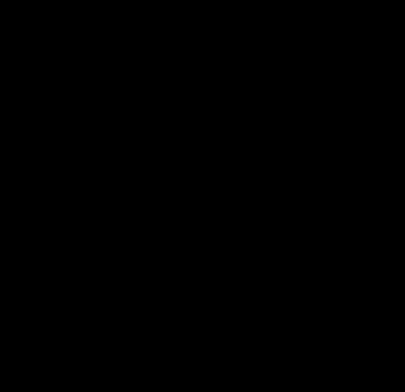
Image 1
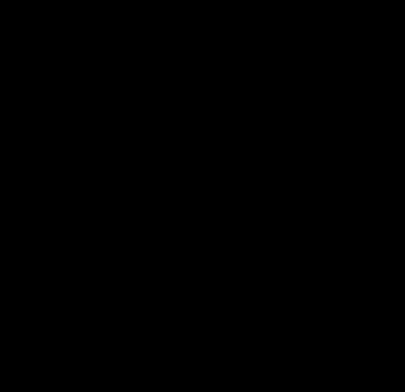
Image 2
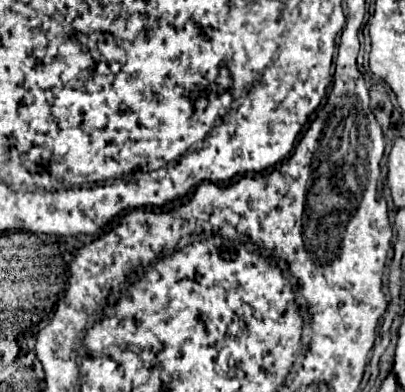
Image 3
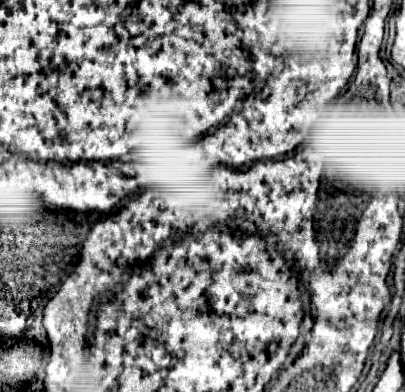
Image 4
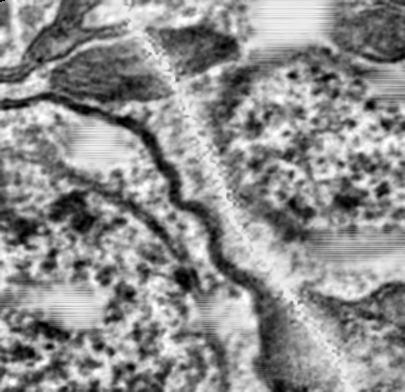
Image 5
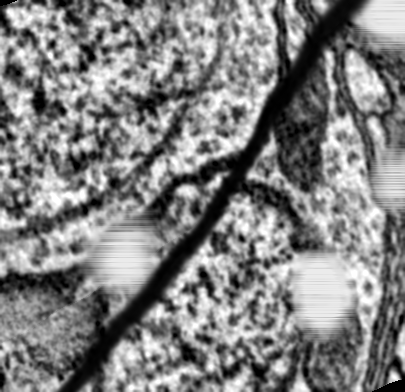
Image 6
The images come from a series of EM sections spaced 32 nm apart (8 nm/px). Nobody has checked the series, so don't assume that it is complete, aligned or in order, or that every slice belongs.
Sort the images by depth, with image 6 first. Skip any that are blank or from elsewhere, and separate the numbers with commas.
6, 3, 4, 5

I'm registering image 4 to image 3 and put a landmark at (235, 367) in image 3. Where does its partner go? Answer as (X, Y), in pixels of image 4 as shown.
(239, 350)

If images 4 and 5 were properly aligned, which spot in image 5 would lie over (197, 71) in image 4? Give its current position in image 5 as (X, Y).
(91, 248)

